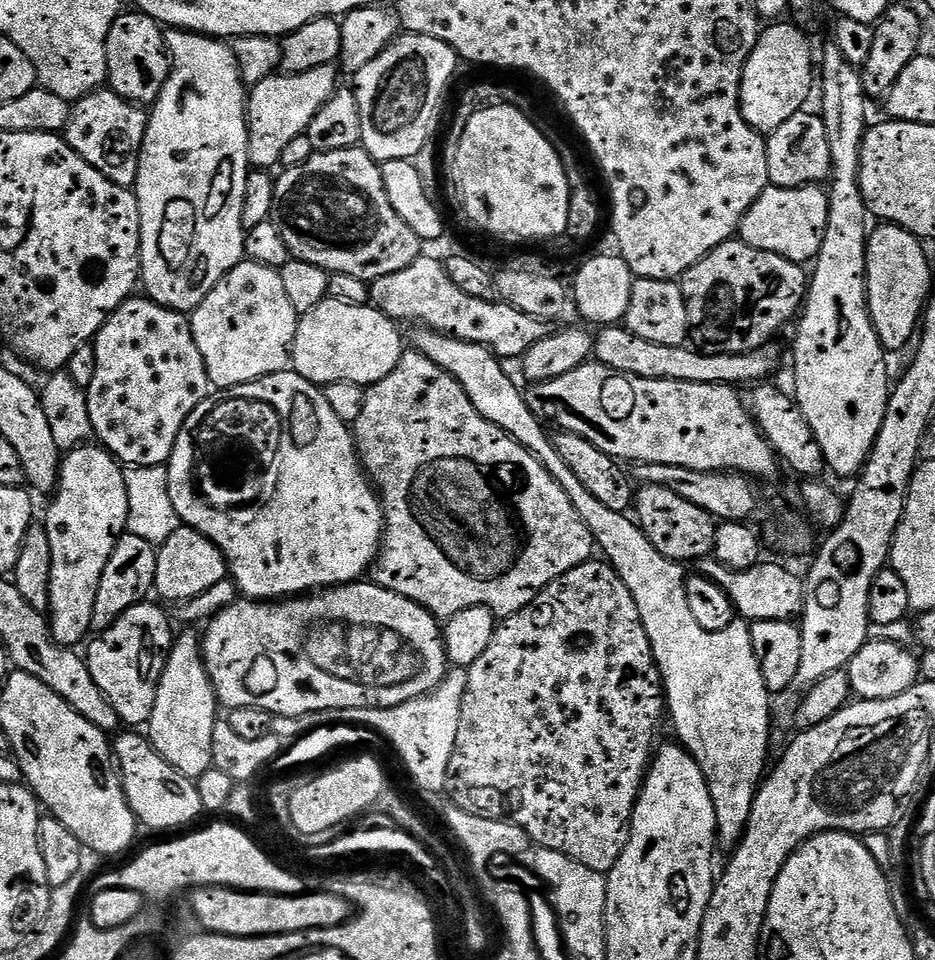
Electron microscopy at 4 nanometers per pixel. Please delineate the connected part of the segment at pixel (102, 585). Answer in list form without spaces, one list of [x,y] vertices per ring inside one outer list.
[[[125,531],[124,535],[116,537],[114,554],[110,554],[106,570],[102,570],[102,582],[98,582],[98,598],[94,598],[93,633],[99,634],[114,626],[114,622],[118,622],[126,610],[145,603],[153,595],[158,570],[157,551],[157,545],[146,542],[146,538],[138,538],[138,534]]]

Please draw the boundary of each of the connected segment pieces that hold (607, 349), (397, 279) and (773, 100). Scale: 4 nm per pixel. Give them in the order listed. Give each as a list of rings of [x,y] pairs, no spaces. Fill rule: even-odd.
[[[623,326],[601,327],[594,336],[595,359],[615,372],[634,374],[638,378],[733,386],[752,386],[757,382],[767,381],[771,377],[768,375],[780,364],[780,352],[776,346],[771,342],[753,352],[742,354],[712,350],[695,352],[692,346],[658,346],[658,342],[646,342],[646,338],[638,338],[638,334]]]
[[[428,254],[410,262],[406,270],[397,270],[395,274],[371,281],[370,300],[378,311],[392,320],[409,320],[412,324],[420,324],[416,326],[444,336],[488,348],[500,360],[515,356],[523,358],[530,346],[534,346],[534,342],[542,342],[550,331],[545,321],[522,314],[522,310],[514,310],[514,306],[496,300],[470,298],[470,294],[458,290],[458,286],[450,282],[450,274],[446,274],[443,263]]]
[[[772,22],[763,29],[748,56],[740,83],[740,109],[749,126],[761,134],[770,134],[794,114],[805,111],[808,95],[814,92],[814,56],[805,29],[795,23]]]

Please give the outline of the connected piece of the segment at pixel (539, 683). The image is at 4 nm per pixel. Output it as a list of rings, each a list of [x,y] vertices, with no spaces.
[[[600,558],[574,566],[574,570],[562,574],[557,580],[550,582],[550,586],[543,588],[534,598],[534,602],[530,602],[513,616],[503,617],[496,625],[494,638],[490,638],[490,646],[486,646],[485,652],[478,657],[478,662],[471,664],[467,670],[466,694],[462,694],[458,734],[455,735],[448,781],[444,786],[446,796],[463,812],[475,816],[491,816],[517,824],[533,845],[540,844],[536,846],[569,856],[574,862],[590,870],[607,874],[614,862],[622,858],[622,850],[626,850],[636,799],[640,796],[640,788],[644,784],[644,777],[648,775],[648,765],[654,755],[656,731],[660,728],[660,719],[665,719],[666,716],[660,671],[656,669],[650,638],[646,638],[638,606],[634,606],[634,598],[630,590],[626,590],[626,582],[620,580],[620,575],[613,570],[611,564]]]

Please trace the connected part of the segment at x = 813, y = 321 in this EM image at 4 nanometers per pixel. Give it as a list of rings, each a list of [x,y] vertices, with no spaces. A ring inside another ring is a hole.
[[[828,42],[824,48],[824,57],[818,60],[818,96],[820,92],[819,115],[824,118],[826,126],[826,138],[830,138],[830,162],[832,163],[832,174],[828,193],[828,221],[826,222],[826,234],[822,242],[822,250],[816,255],[814,267],[810,272],[810,283],[808,285],[808,294],[804,301],[802,315],[799,317],[796,328],[796,349],[792,352],[792,360],[796,363],[796,392],[794,399],[799,404],[802,414],[806,414],[806,422],[810,422],[810,430],[814,430],[814,438],[818,438],[818,446],[822,446],[824,462],[829,473],[833,472],[836,476],[852,476],[856,478],[863,473],[864,466],[868,462],[868,456],[872,452],[872,447],[876,445],[878,430],[882,430],[882,418],[886,414],[886,406],[890,395],[890,380],[888,384],[888,364],[884,361],[886,349],[880,344],[878,334],[872,325],[872,319],[868,313],[868,279],[866,278],[866,254],[868,253],[868,237],[870,235],[870,213],[864,204],[862,190],[860,189],[860,147],[864,141],[866,123],[864,119],[868,116],[869,97],[864,95],[864,78],[861,69],[852,64],[842,54],[842,50],[834,42]]]

